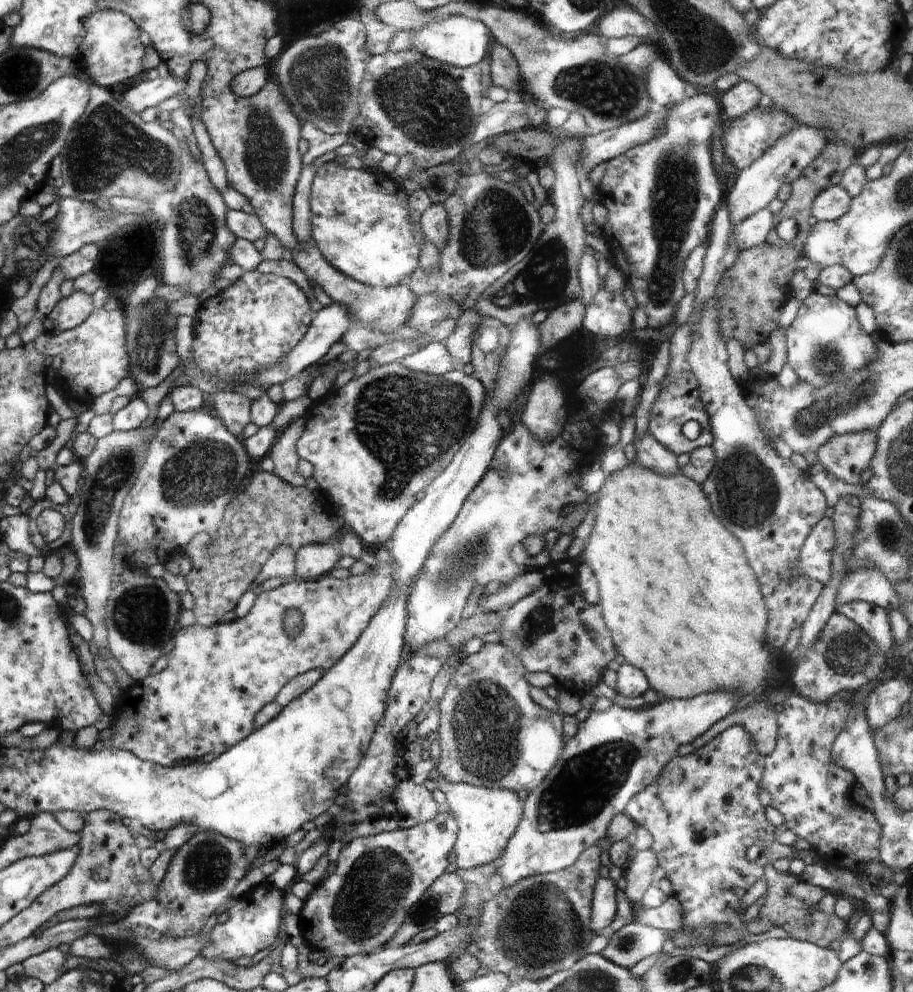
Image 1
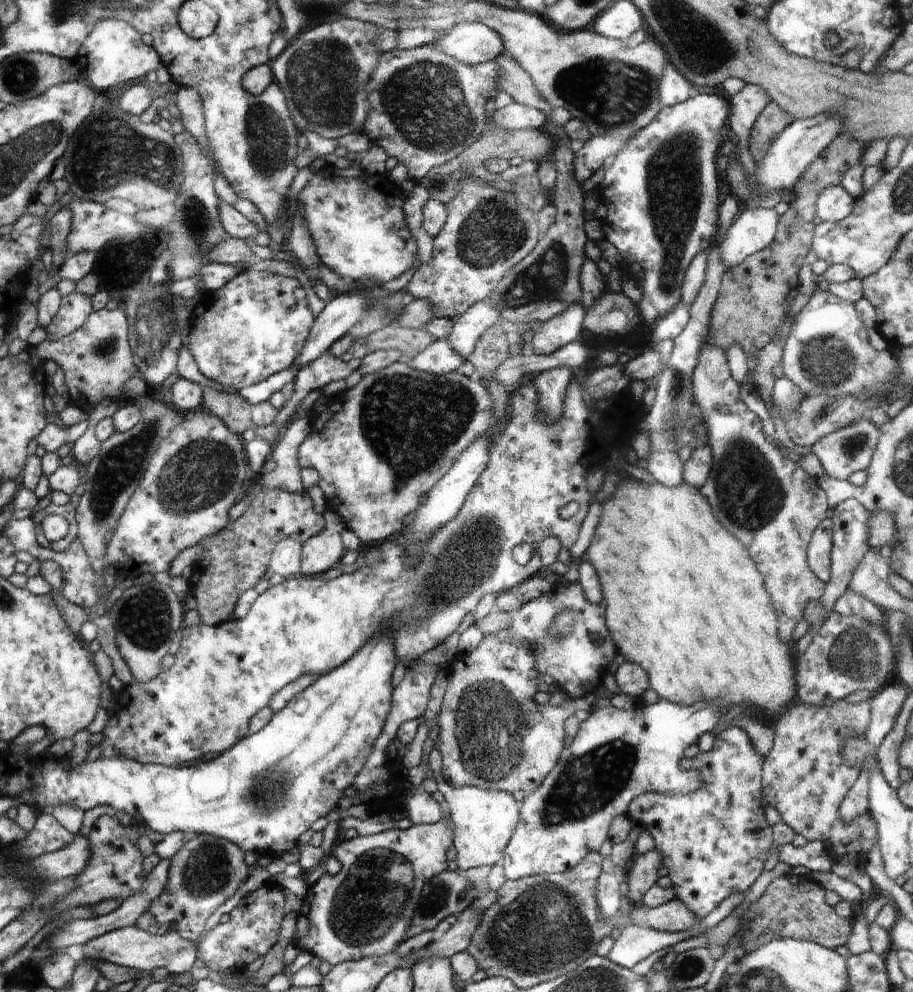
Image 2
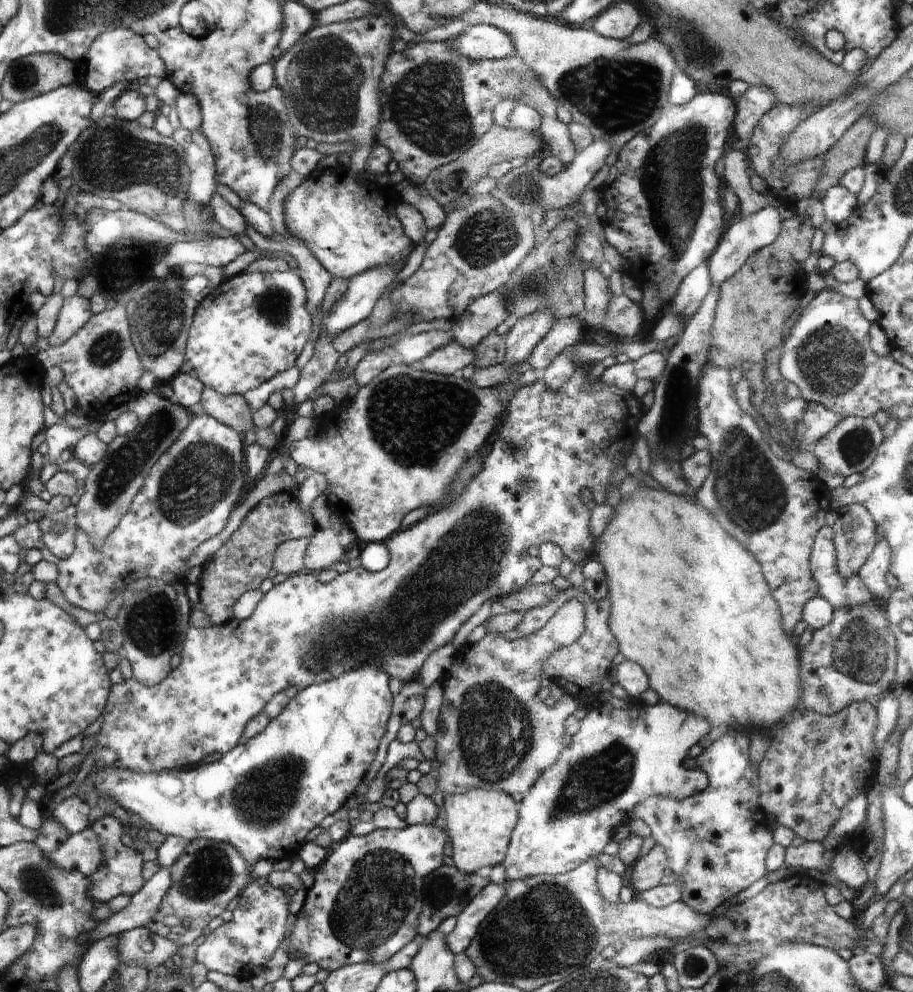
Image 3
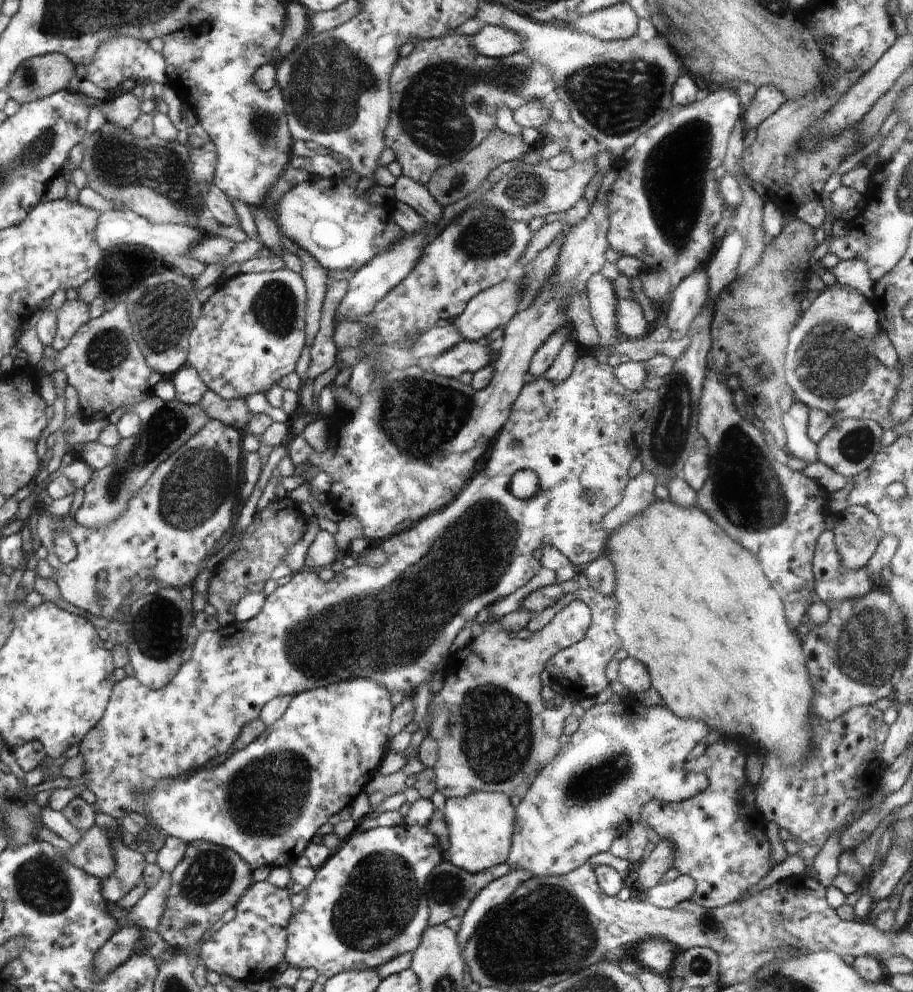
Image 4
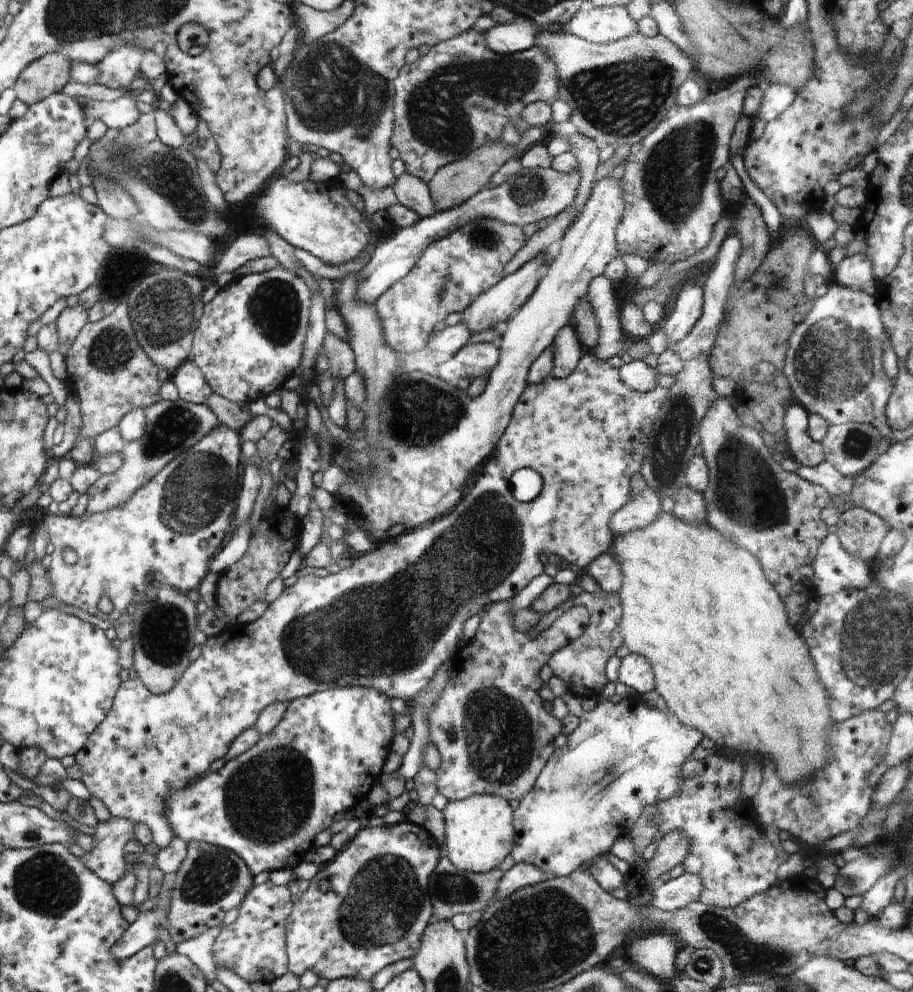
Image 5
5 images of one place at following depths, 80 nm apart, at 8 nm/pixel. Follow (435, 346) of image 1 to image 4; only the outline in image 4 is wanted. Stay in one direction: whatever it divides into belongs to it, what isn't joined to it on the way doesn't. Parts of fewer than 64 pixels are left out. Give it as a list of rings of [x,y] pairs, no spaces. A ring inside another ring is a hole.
[[[482,340],[460,341],[455,347],[442,353],[431,363],[432,372],[442,377],[458,379],[460,374],[474,374],[480,369],[494,364],[494,356],[489,345]]]

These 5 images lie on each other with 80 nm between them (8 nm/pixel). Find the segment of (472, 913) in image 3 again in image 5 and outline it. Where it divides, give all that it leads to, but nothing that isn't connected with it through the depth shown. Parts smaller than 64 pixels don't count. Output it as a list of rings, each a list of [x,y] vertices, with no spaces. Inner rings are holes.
[[[519,862],[504,873],[494,899],[502,899],[526,885],[535,885],[554,877],[533,864]]]

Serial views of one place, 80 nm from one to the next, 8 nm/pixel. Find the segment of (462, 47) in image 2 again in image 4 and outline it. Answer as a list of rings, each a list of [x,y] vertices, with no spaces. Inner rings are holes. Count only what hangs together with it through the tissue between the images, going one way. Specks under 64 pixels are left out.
[[[484,25],[473,36],[473,47],[481,55],[492,58],[504,58],[523,50],[521,36],[509,28],[496,25]]]

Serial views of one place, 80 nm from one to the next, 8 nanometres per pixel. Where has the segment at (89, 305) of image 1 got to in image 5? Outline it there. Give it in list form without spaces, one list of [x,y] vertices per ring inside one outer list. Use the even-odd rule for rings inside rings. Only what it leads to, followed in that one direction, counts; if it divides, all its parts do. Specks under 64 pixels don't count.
[[[77,304],[74,307],[65,307],[55,321],[58,339],[58,352],[65,356],[72,346],[74,339],[82,330],[82,327],[89,322],[88,311]]]

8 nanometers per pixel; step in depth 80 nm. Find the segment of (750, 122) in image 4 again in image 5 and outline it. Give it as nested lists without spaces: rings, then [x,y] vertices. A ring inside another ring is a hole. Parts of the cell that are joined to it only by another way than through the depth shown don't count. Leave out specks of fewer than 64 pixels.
[[[769,84],[763,88],[760,110],[754,119],[767,123],[780,116],[794,102],[797,90],[783,84]]]

